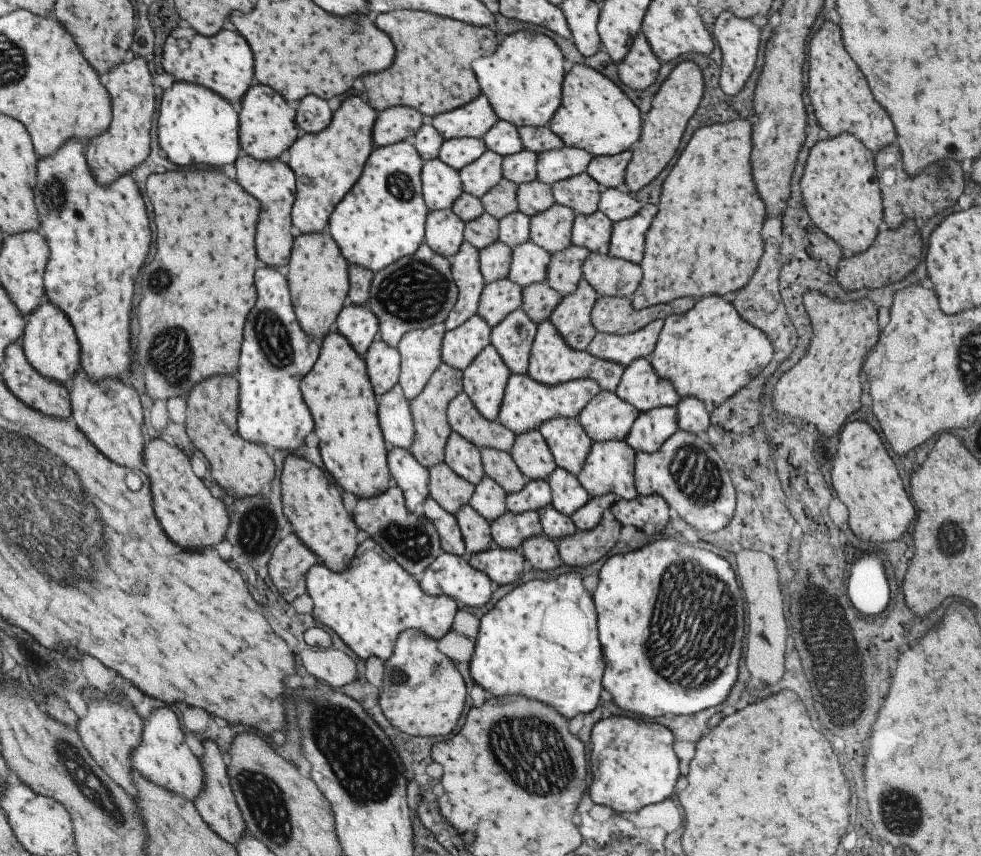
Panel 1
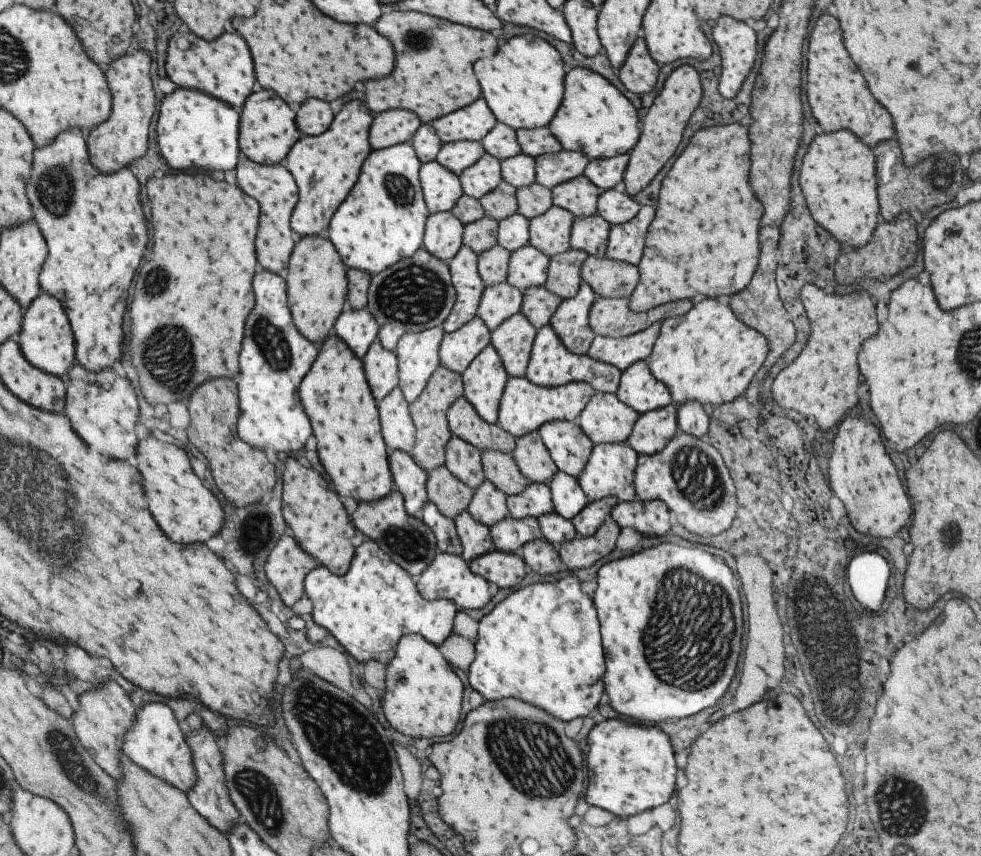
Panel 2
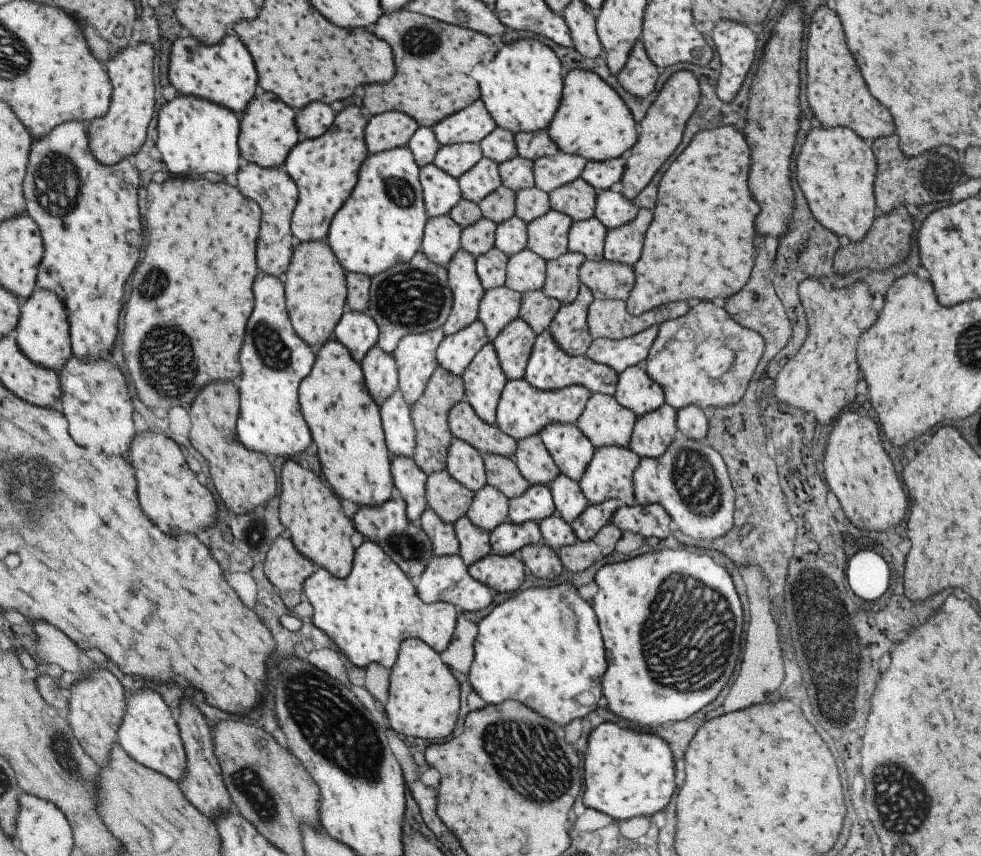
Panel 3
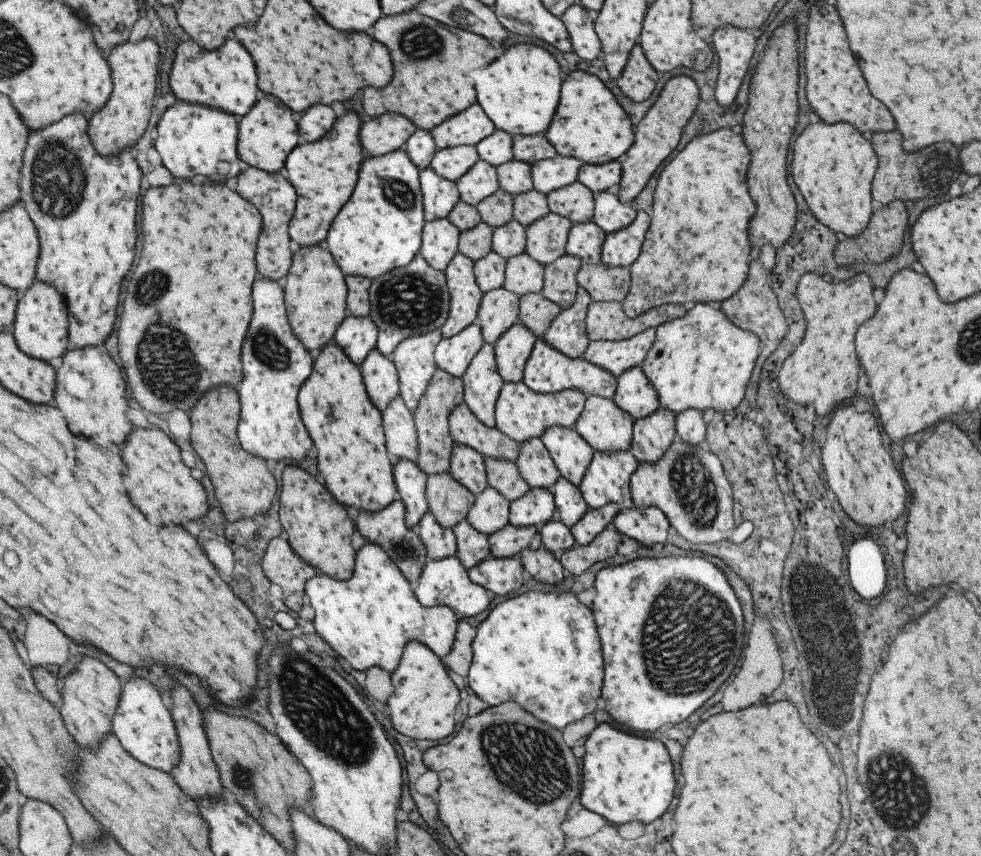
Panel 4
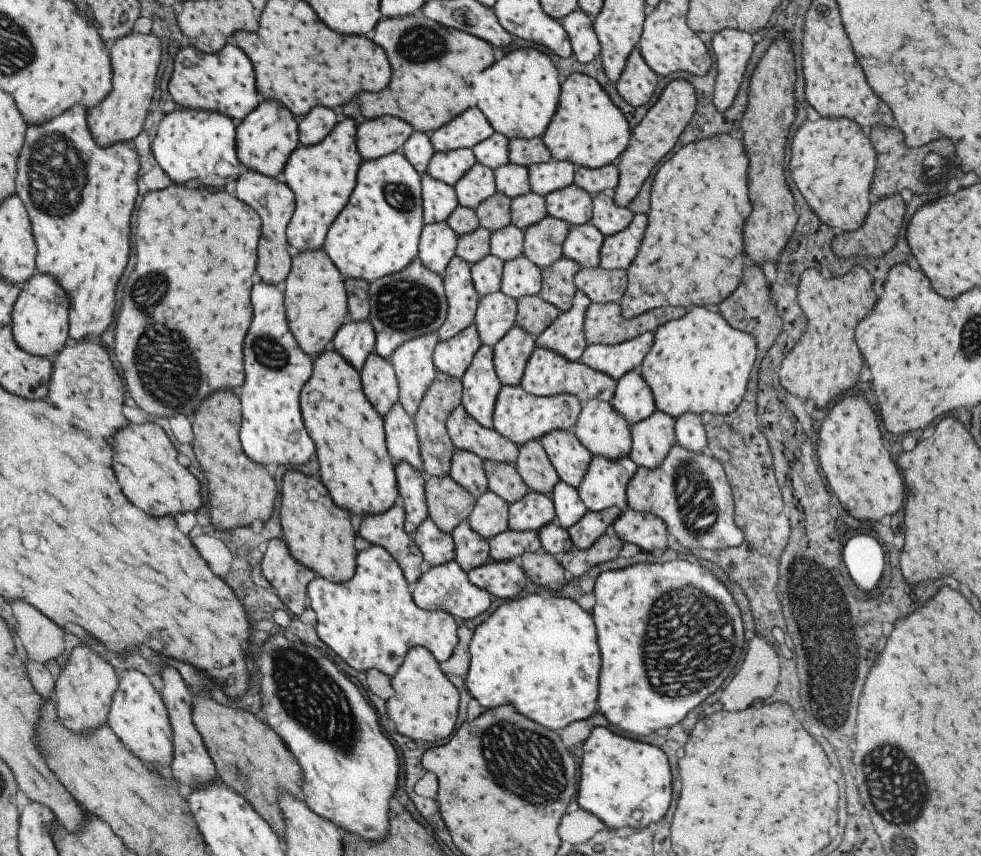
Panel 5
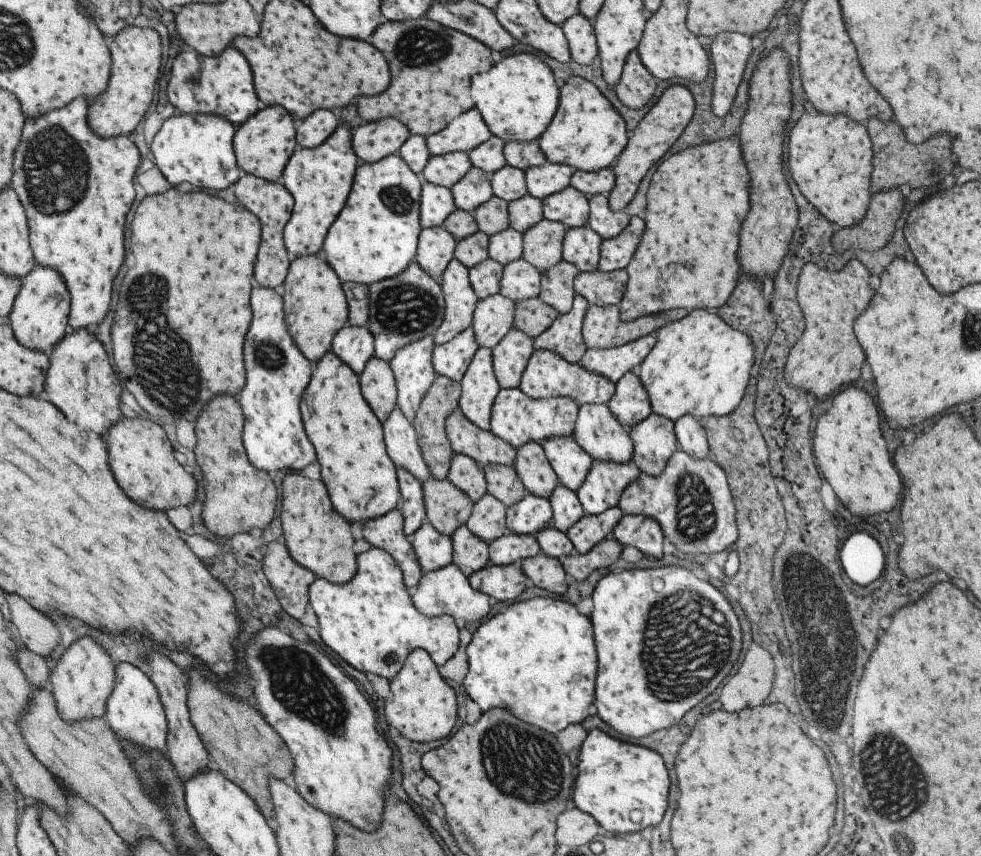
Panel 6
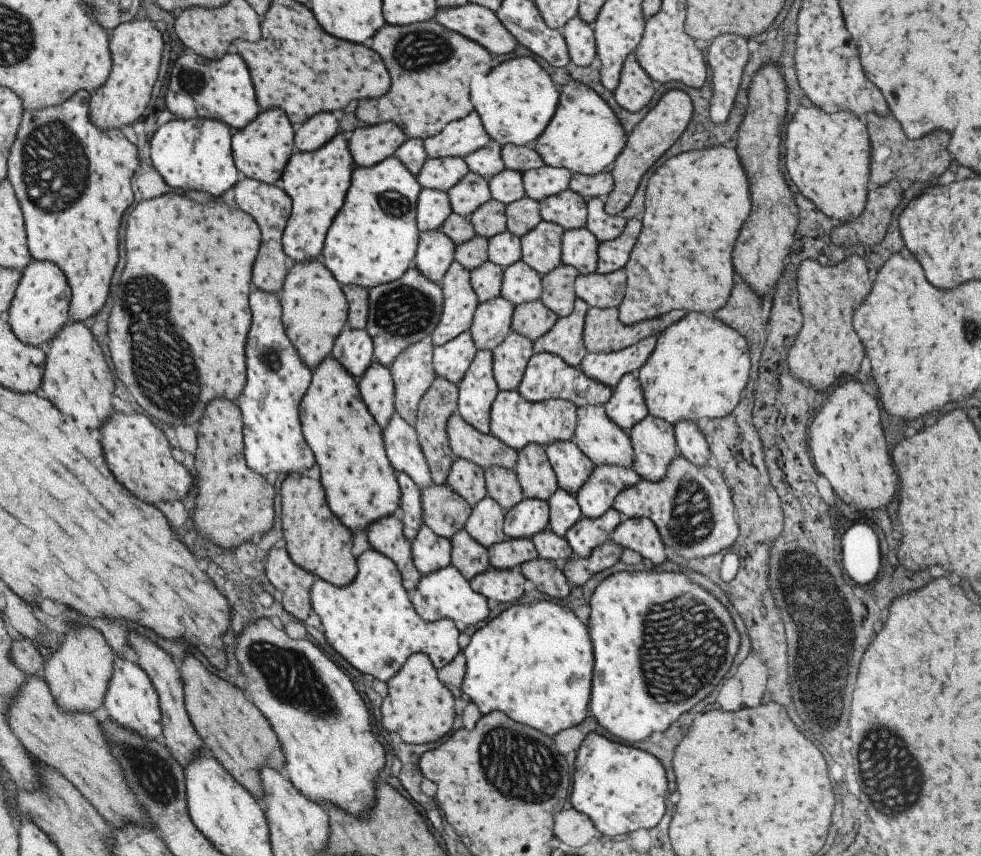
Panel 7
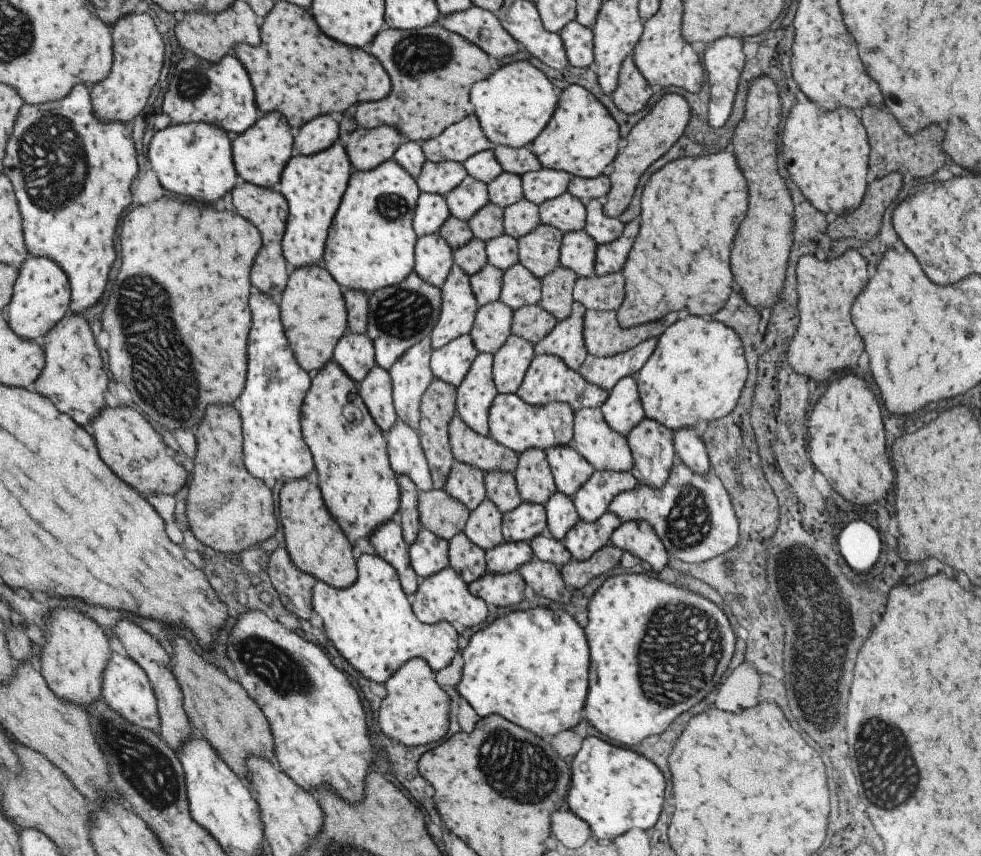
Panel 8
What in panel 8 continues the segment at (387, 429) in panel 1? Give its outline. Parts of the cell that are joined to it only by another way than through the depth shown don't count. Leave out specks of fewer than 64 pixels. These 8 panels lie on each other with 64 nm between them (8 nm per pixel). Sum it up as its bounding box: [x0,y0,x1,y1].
[385,419,432,492]

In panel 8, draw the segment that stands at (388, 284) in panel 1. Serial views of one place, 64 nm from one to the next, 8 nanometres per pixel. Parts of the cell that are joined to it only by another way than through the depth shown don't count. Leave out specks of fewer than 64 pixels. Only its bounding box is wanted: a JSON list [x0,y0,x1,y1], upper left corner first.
[366,272,440,371]

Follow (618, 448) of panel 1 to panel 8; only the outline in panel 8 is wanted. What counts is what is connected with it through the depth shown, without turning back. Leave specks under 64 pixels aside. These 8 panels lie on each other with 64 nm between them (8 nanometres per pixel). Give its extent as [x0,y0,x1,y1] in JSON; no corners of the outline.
[571,471,637,522]

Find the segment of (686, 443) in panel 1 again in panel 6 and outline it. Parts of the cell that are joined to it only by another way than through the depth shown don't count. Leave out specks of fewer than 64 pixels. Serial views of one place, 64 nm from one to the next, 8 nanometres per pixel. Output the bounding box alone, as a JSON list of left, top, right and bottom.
[616,449,738,554]

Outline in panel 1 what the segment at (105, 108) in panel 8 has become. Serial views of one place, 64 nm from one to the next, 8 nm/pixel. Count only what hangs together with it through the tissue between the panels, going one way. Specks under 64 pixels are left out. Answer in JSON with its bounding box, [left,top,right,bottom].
[83,56,155,186]

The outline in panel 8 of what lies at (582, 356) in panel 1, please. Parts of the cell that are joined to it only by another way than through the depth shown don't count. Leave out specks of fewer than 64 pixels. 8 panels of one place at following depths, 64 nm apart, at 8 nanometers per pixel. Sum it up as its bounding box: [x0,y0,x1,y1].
[516,355,608,414]

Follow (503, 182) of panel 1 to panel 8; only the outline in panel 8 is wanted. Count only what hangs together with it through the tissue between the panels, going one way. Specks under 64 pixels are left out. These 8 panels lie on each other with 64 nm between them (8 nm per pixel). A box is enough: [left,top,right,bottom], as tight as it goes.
[466,202,502,244]

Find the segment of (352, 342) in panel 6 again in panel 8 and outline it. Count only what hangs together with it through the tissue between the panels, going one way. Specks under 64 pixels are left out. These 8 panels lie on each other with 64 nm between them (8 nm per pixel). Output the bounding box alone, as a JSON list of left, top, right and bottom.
[332,332,374,384]

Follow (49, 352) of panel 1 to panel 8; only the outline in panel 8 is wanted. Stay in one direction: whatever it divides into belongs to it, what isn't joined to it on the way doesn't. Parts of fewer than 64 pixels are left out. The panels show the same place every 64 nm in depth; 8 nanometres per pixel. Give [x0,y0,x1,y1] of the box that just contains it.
[4,254,69,340]

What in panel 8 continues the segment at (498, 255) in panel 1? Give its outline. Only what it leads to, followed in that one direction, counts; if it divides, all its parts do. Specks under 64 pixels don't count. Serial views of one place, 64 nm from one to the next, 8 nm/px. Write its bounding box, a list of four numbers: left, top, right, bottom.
[469,264,502,307]

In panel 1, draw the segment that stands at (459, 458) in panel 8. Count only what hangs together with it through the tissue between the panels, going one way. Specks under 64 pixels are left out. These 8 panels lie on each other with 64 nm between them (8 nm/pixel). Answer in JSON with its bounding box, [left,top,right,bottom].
[446,391,515,453]

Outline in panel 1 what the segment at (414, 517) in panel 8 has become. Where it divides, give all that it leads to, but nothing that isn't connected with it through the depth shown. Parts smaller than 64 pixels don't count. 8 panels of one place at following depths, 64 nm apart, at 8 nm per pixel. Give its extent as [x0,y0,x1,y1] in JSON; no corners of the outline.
[386,448,428,513]

